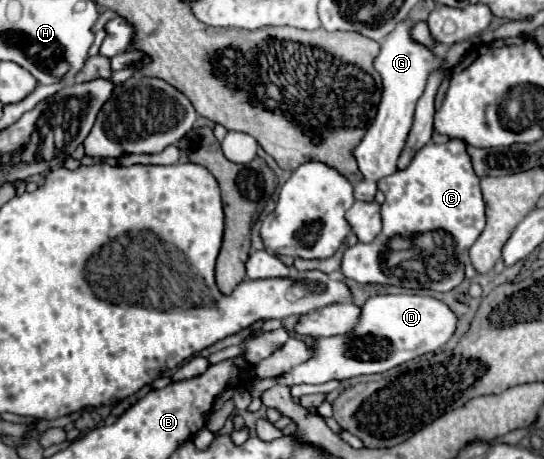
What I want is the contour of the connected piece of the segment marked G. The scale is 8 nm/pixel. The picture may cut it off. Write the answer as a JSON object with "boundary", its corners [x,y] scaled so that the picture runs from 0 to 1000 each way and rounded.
{"boundary":[[[737,46],[737,54],[730,54],[730,63],[722,63],[722,72],[715,72],[715,81],[700,94],[700,115],[689,124],[686,137],[704,172],[704,207],[700,207],[700,229],[693,237],[693,255],[678,277],[678,285],[671,290],[664,316],[656,316],[656,333],[653,333],[660,368],[671,386],[671,394],[653,403],[656,438],[675,438],[675,442],[686,438],[693,420],[693,394],[730,373],[730,346],[752,294],[767,216],[778,207],[785,168],[800,150],[796,115],[778,98],[756,89],[752,59],[756,59],[752,46]]]}

